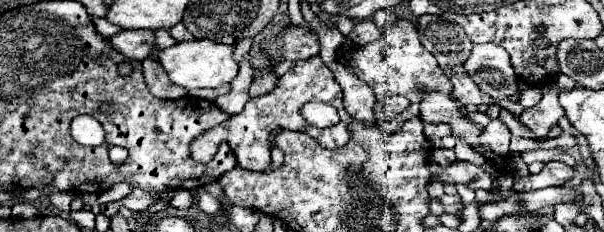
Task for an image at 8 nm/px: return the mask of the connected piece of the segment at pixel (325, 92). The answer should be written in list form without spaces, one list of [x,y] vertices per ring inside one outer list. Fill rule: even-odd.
[[[312,56],[308,60],[300,60],[292,70],[288,70],[280,84],[266,96],[260,96],[256,100],[248,100],[244,110],[236,116],[232,116],[230,120],[226,120],[224,124],[210,128],[208,132],[199,135],[190,145],[190,154],[194,160],[200,163],[207,163],[213,158],[213,153],[217,149],[217,145],[226,141],[230,144],[230,148],[236,154],[238,166],[246,168],[246,170],[266,170],[270,166],[270,136],[274,130],[286,128],[286,130],[300,130],[300,132],[308,132],[312,138],[316,138],[320,144],[324,144],[324,148],[338,148],[340,144],[344,144],[346,138],[346,124],[350,122],[348,112],[342,106],[342,88],[334,78],[334,72],[322,62],[320,56]],[[306,102],[324,102],[330,104],[338,110],[342,122],[338,126],[320,130],[310,126],[302,114],[300,108]]]

